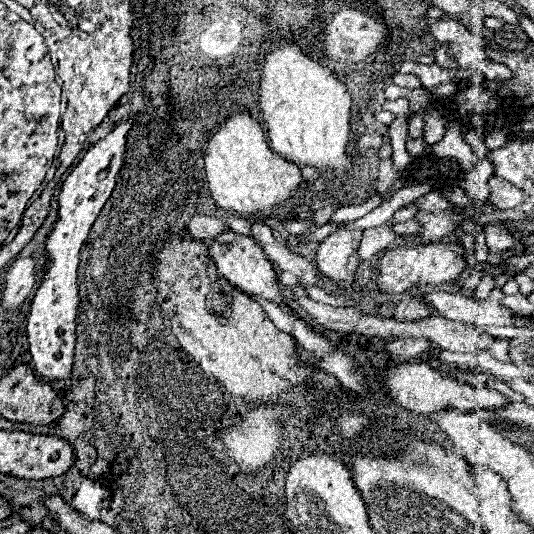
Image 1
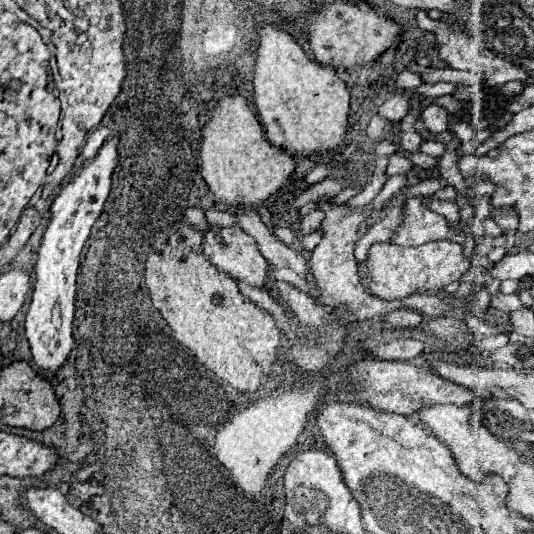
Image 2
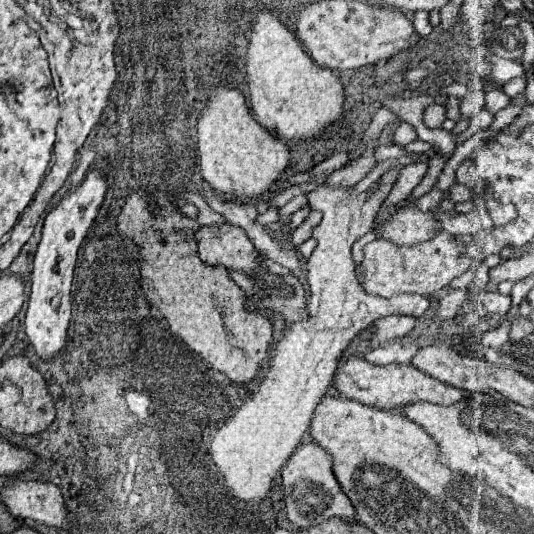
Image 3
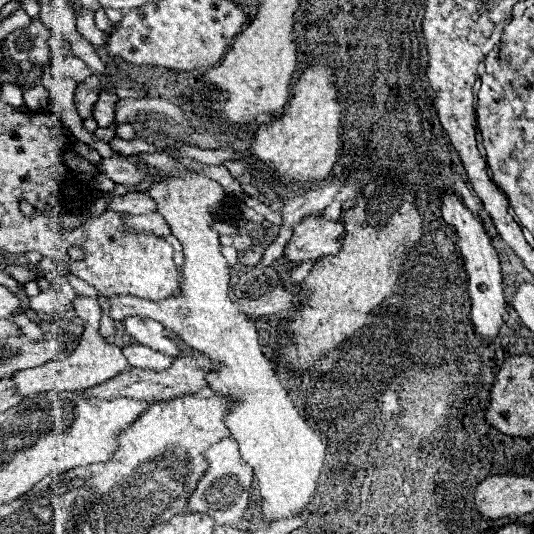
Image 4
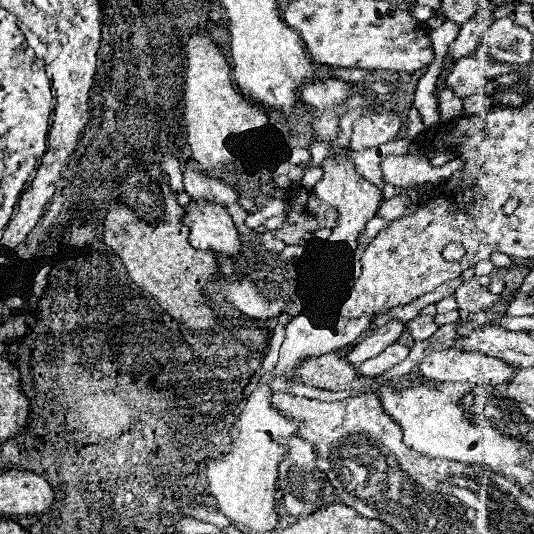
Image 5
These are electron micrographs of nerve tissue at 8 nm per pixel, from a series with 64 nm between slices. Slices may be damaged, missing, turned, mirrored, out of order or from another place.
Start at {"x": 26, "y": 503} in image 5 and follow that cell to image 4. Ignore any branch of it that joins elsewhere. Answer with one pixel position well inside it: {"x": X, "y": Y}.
{"x": 500, "y": 496}

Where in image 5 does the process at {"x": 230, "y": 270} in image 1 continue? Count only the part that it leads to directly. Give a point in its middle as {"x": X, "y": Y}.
{"x": 212, "y": 228}

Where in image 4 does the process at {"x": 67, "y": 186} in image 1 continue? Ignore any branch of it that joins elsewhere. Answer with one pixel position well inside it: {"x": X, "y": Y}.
{"x": 480, "y": 263}

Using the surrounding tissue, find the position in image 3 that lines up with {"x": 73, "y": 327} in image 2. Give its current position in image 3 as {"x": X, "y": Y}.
{"x": 73, "y": 327}

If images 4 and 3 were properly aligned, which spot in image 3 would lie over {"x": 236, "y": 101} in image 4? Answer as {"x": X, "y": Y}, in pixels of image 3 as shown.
{"x": 297, "y": 101}

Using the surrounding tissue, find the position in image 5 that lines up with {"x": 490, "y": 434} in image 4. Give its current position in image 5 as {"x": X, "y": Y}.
{"x": 39, "y": 436}

